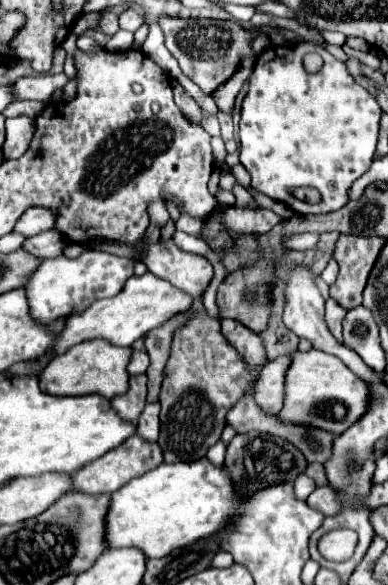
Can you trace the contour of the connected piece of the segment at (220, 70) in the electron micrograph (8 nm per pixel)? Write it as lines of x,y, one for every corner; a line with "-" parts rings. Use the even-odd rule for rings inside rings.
160,18
160,28
166,38
166,48
170,54
178,60
184,76
188,76
192,82
196,82
206,94
212,94
222,82
226,82
242,56
254,56
250,48
250,30
240,28
236,22
224,22
224,20
182,20
182,18

